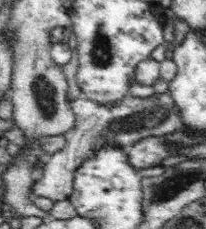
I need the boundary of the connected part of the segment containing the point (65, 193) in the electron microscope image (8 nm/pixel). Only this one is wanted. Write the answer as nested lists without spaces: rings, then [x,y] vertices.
[[[169,91],[163,94],[154,93],[148,98],[135,97],[126,94],[112,106],[102,106],[83,95],[71,103],[74,111],[74,126],[67,130],[63,137],[65,145],[56,153],[49,155],[42,170],[42,176],[32,185],[32,198],[42,196],[50,200],[66,200],[73,191],[73,180],[76,169],[86,157],[104,145],[118,145],[127,149],[146,137],[160,137],[164,134],[174,134],[183,128],[179,108],[170,96]]]

